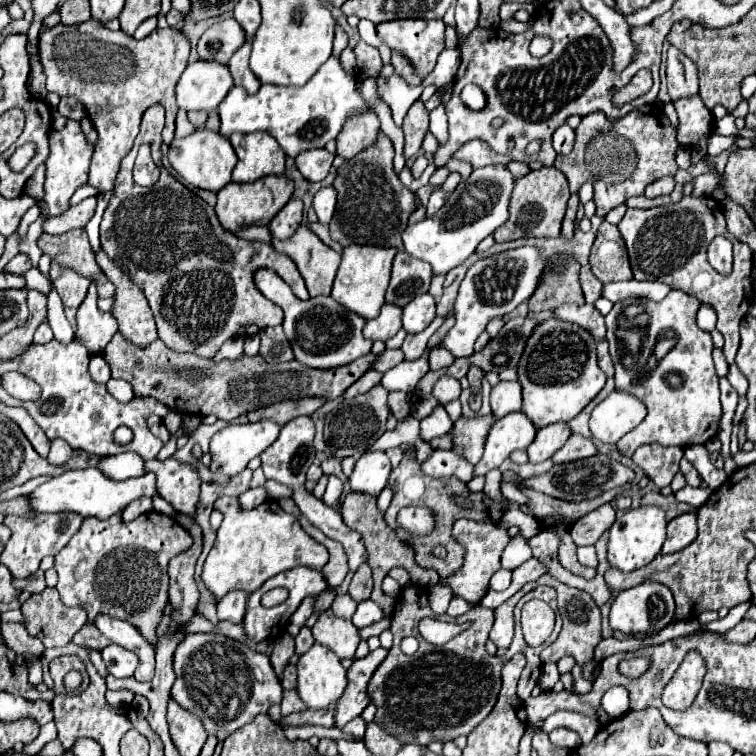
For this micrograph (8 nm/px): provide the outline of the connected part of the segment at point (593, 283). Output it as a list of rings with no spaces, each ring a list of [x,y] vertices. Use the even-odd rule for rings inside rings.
[[[590,265],[582,267],[582,271],[580,271],[580,285],[582,285],[582,293],[586,297],[586,303],[594,303],[600,297],[602,283],[592,275]]]

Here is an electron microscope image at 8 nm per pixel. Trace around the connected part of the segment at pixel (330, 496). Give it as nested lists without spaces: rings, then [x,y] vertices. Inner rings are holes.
[[[330,475],[328,487],[326,487],[326,497],[322,497],[322,501],[324,501],[328,507],[332,507],[332,509],[338,511],[338,501],[340,501],[340,497],[342,497],[342,481],[340,481],[338,477]]]

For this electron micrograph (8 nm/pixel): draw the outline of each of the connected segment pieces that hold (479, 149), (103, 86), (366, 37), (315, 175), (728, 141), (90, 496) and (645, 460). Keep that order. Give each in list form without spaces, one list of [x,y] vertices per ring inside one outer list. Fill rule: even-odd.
[[[476,139],[476,141],[470,141],[466,143],[464,147],[460,147],[456,153],[454,153],[456,159],[464,159],[464,161],[470,161],[472,167],[482,167],[482,165],[490,165],[490,163],[510,163],[514,161],[510,155],[496,155],[484,141]]]
[[[88,19],[84,23],[70,25],[70,27],[60,23],[52,29],[40,31],[40,61],[46,73],[46,89],[50,93],[58,93],[60,97],[74,95],[76,99],[80,99],[98,131],[98,141],[94,145],[94,155],[92,155],[90,173],[88,173],[90,185],[98,187],[102,193],[114,187],[114,181],[120,169],[120,159],[124,159],[124,155],[128,155],[128,151],[132,149],[132,143],[138,135],[140,117],[148,107],[156,103],[164,105],[166,109],[164,141],[170,143],[174,139],[174,121],[178,111],[174,87],[188,65],[188,53],[190,53],[190,41],[172,27],[156,29],[140,41],[128,37],[124,31],[110,31],[102,23],[96,23],[96,19]]]
[[[360,19],[357,25],[360,38],[372,46],[376,47],[381,55],[384,64],[391,63],[391,51],[377,36],[376,25],[369,20]]]
[[[308,149],[296,157],[296,167],[304,175],[304,179],[316,183],[330,173],[332,161],[334,161],[334,155],[328,153],[326,149]]]
[[[713,133],[708,139],[707,155],[715,157],[725,150],[730,149],[735,143],[737,137],[721,136]]]
[[[88,467],[88,469],[70,469],[70,471],[64,471],[56,477],[50,477],[44,485],[40,485],[38,489],[34,489],[28,495],[28,505],[36,513],[74,511],[74,513],[80,513],[84,517],[92,515],[98,519],[108,519],[116,511],[124,509],[130,501],[134,501],[142,495],[154,497],[156,494],[156,476],[152,472],[118,483],[118,481],[110,481],[108,477],[104,477],[96,467]]]
[[[642,445],[636,449],[632,461],[654,481],[656,487],[670,485],[672,477],[678,473],[678,463],[684,457],[682,447],[664,445]]]

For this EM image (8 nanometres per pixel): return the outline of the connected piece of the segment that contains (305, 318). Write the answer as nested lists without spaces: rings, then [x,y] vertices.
[[[268,269],[256,271],[256,287],[260,287],[260,293],[264,297],[268,297],[270,301],[282,307],[284,311],[282,327],[300,363],[314,369],[330,369],[330,367],[352,363],[354,359],[370,353],[372,341],[364,339],[362,335],[362,327],[366,319],[348,311],[332,297],[312,297],[308,301],[300,301],[292,295],[290,287],[274,271]]]

